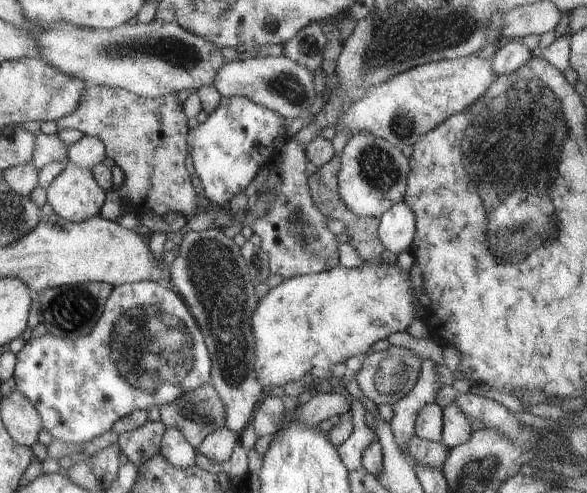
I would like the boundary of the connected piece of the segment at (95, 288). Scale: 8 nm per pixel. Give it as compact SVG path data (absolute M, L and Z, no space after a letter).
M100 281L47 288L37 295L41 305L39 306L39 322L47 327L48 333L58 338L76 340L88 336L100 320L113 290L114 287L111 284Z

